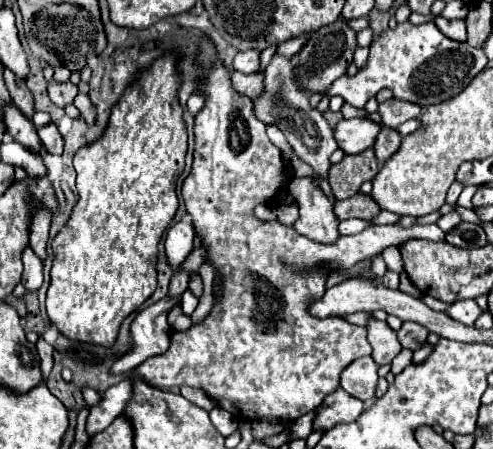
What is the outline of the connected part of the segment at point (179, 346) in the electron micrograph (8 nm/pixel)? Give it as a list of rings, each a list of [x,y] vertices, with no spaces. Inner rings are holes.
[[[211,41],[201,43],[201,63],[205,67],[207,79],[203,93],[207,95],[205,107],[195,115],[195,155],[193,169],[189,177],[183,181],[183,199],[187,213],[193,217],[195,231],[201,235],[203,245],[207,247],[207,259],[213,263],[215,271],[223,277],[223,297],[215,299],[213,311],[205,317],[203,325],[193,325],[185,333],[171,335],[171,347],[155,357],[149,357],[141,367],[137,367],[137,375],[125,379],[107,391],[103,391],[101,401],[89,407],[87,417],[87,433],[101,433],[111,421],[121,415],[121,407],[131,399],[131,383],[137,379],[147,381],[149,385],[169,389],[171,385],[191,385],[203,389],[221,409],[229,411],[243,419],[261,419],[261,417],[277,417],[285,423],[299,419],[305,413],[315,411],[325,395],[333,393],[339,387],[341,371],[359,357],[371,355],[371,347],[367,341],[367,331],[363,327],[347,323],[343,317],[327,317],[317,319],[309,315],[309,305],[325,293],[325,273],[319,269],[321,263],[331,263],[335,267],[351,267],[359,261],[381,253],[385,247],[401,245],[407,239],[429,239],[443,241],[445,233],[437,225],[371,225],[365,231],[341,237],[335,245],[319,245],[311,239],[305,239],[301,233],[293,231],[293,227],[281,225],[279,221],[259,221],[253,217],[253,209],[261,203],[269,203],[273,195],[287,189],[287,169],[281,161],[281,151],[269,141],[265,133],[265,125],[259,123],[253,115],[253,103],[249,97],[239,95],[231,87],[229,71],[219,63],[215,63],[215,49]]]

